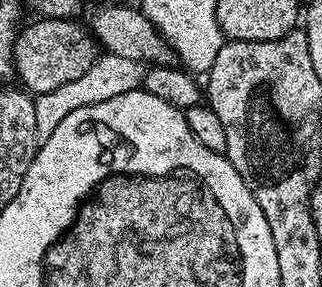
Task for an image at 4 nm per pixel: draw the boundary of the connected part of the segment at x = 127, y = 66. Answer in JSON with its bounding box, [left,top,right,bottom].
[34,54,145,140]

